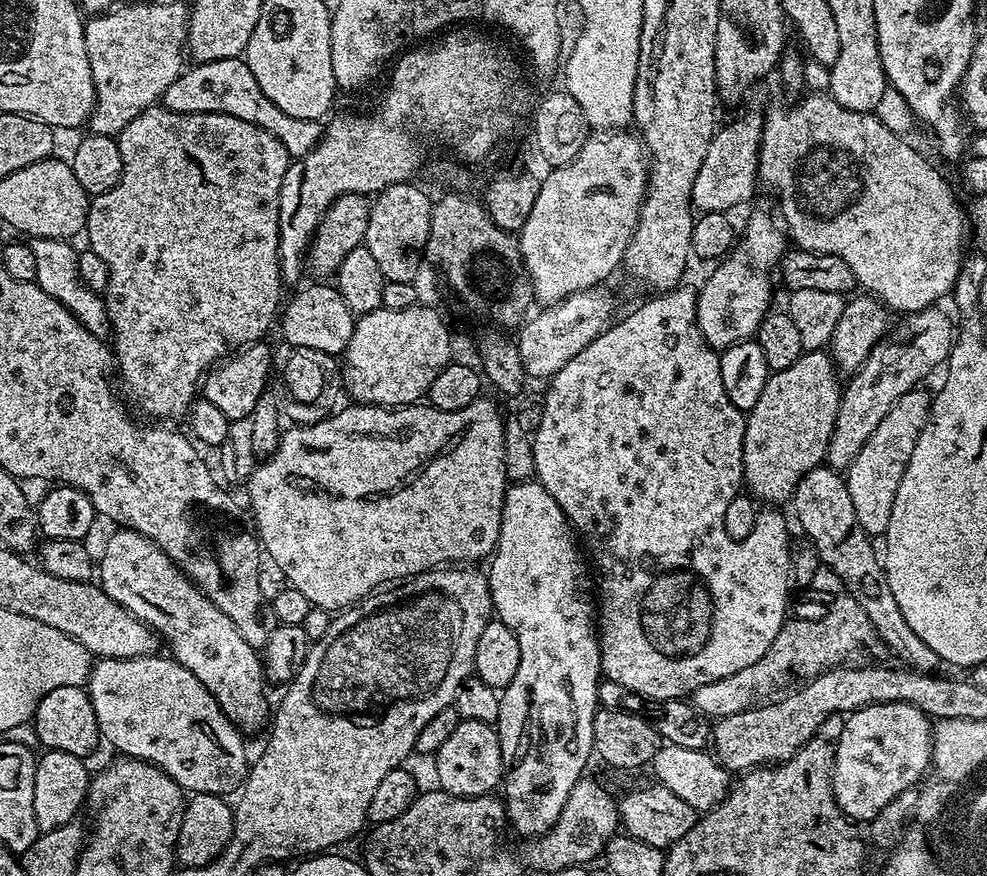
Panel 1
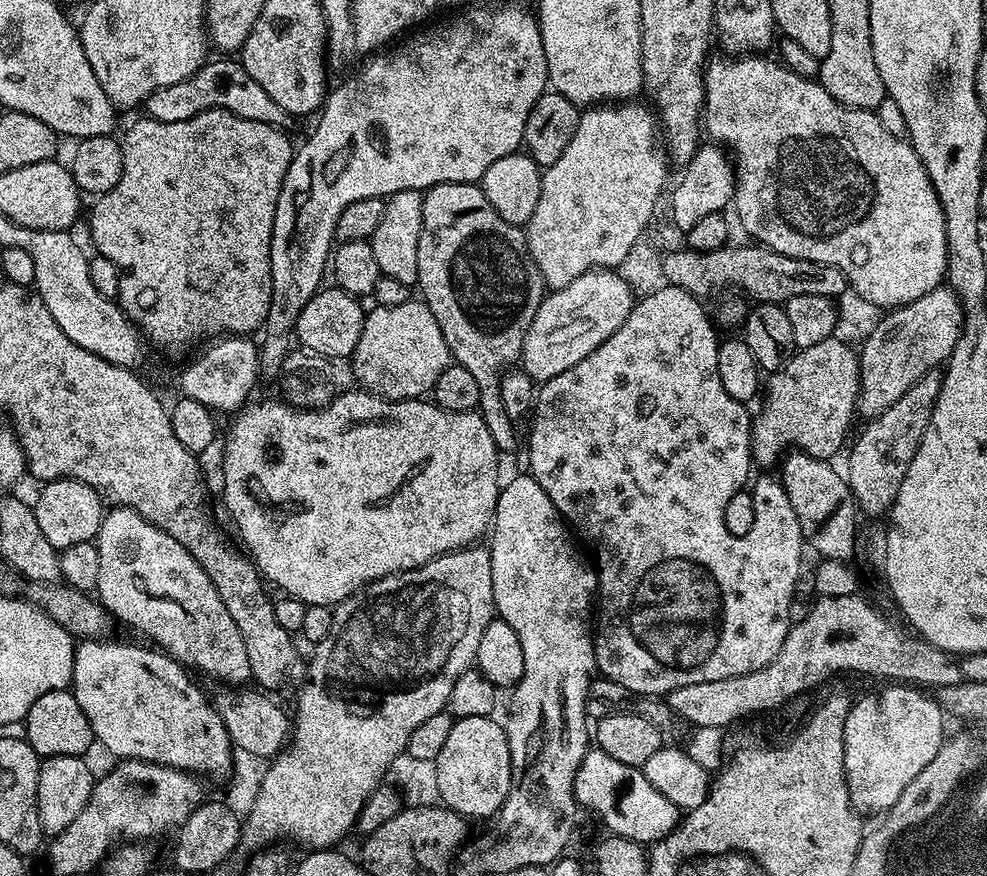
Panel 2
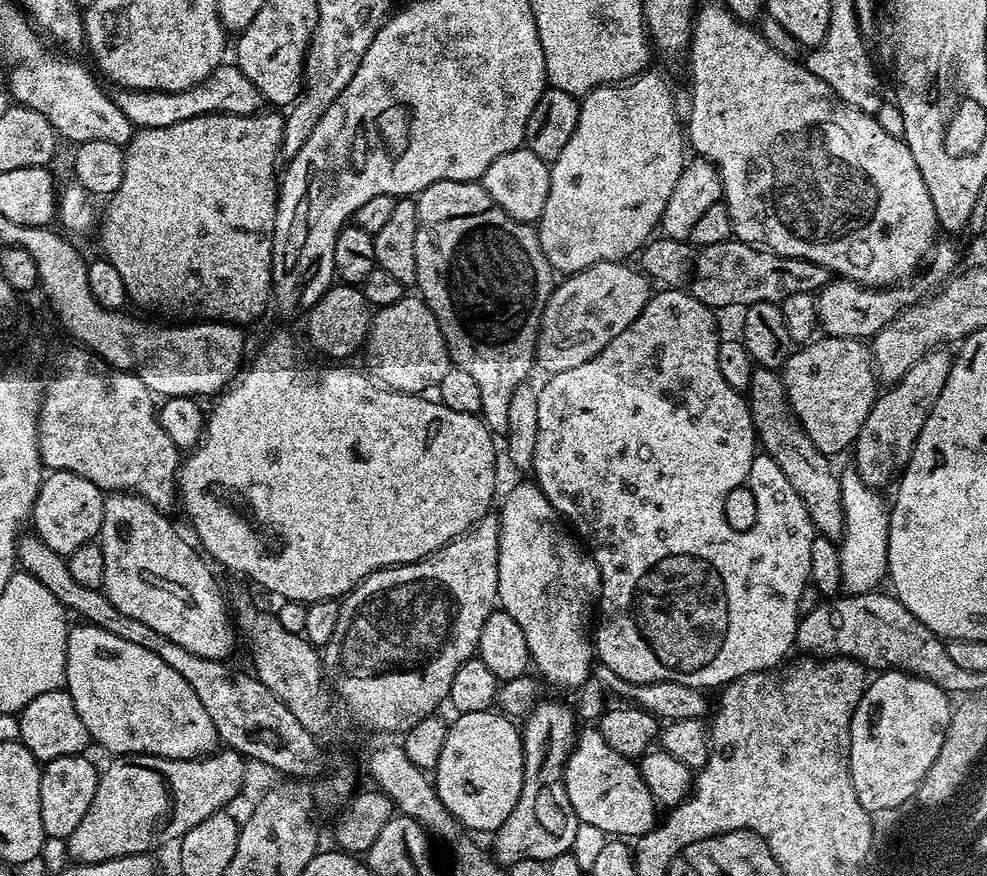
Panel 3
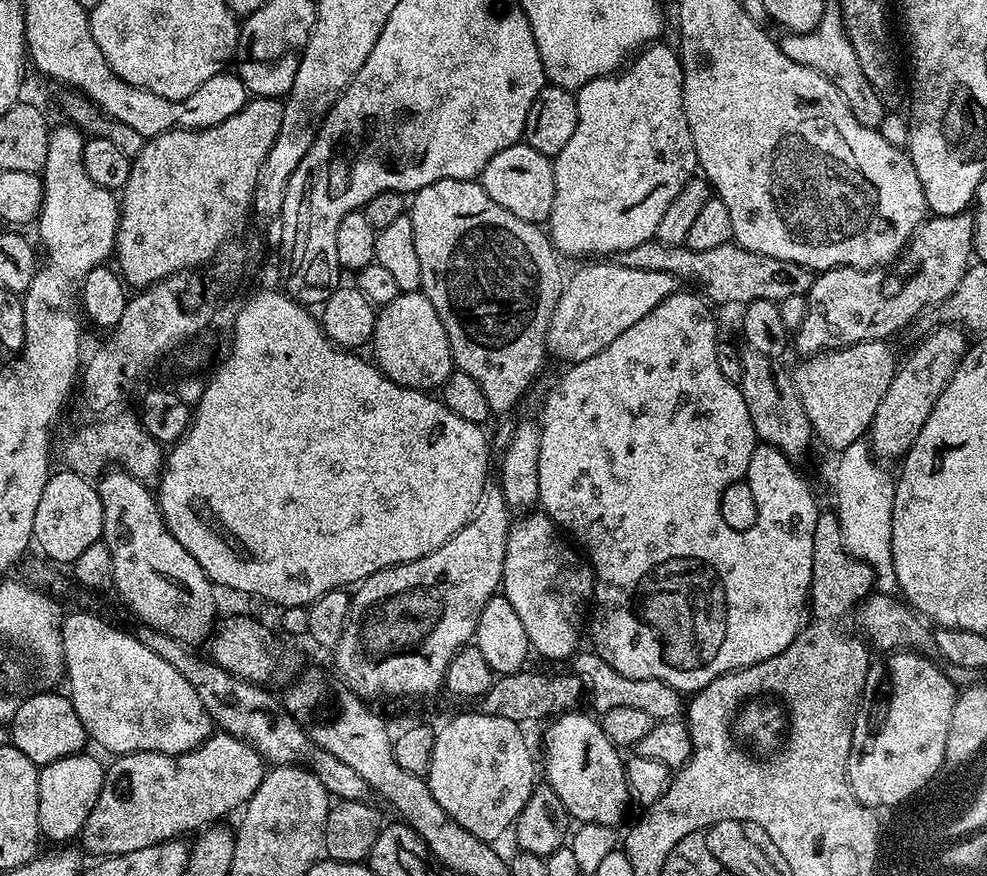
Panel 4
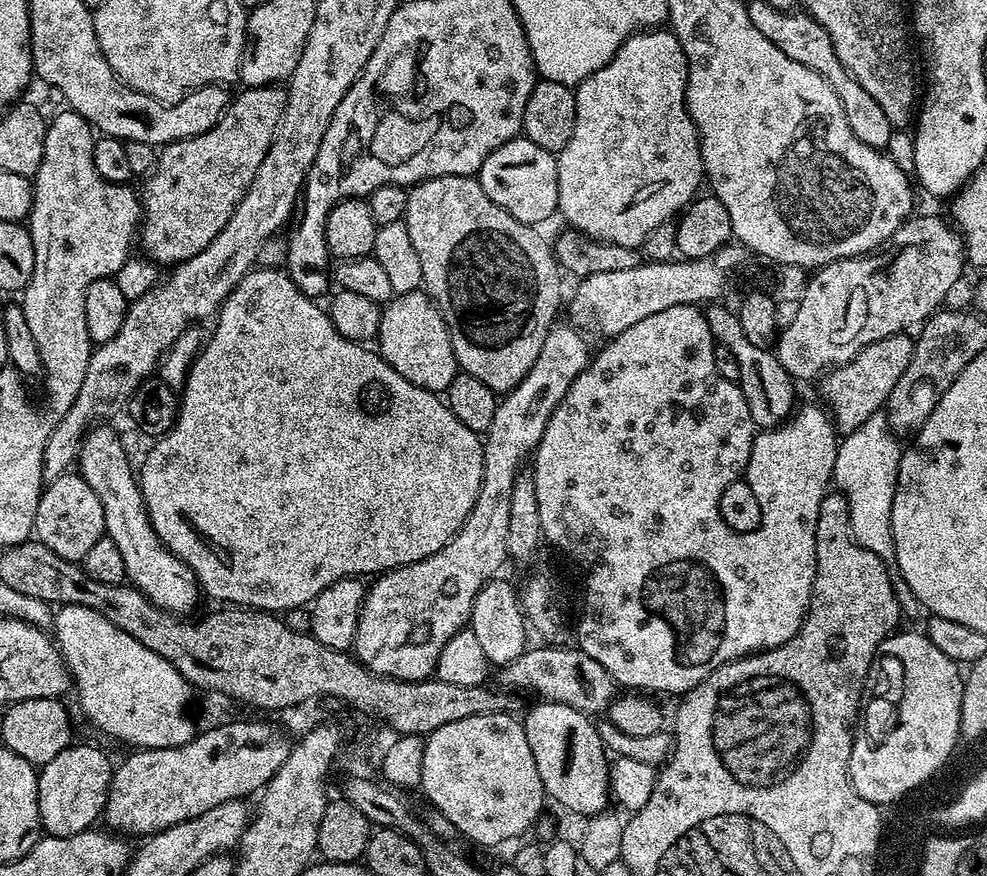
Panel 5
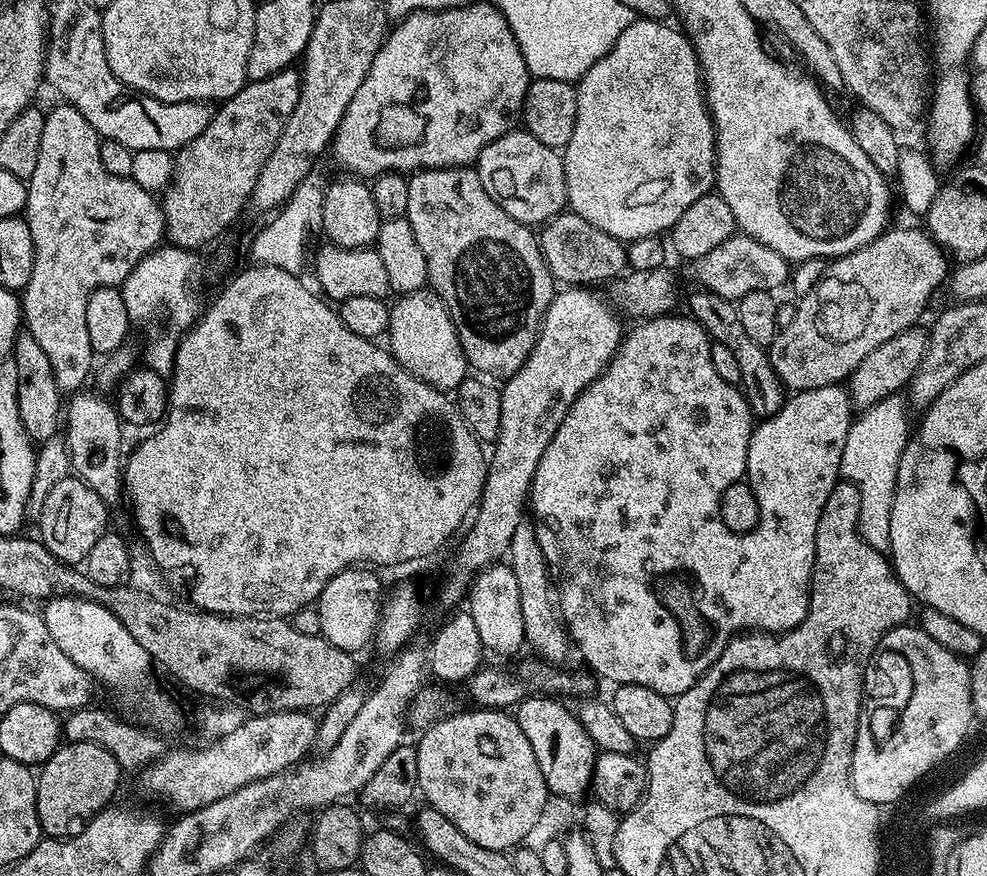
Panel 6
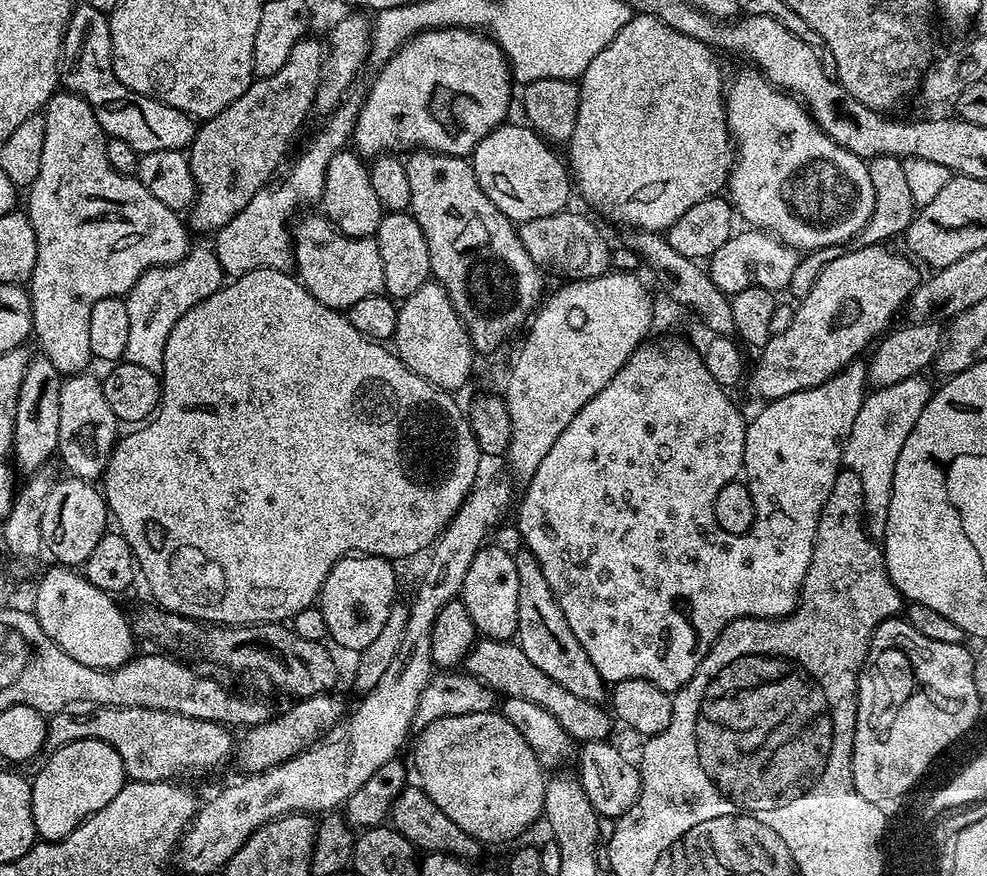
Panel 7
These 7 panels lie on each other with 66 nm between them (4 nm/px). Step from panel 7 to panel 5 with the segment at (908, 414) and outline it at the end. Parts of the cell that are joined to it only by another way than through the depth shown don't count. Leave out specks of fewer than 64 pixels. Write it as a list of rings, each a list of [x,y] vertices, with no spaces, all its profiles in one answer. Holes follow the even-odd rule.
[[[883,411],[875,412],[858,430],[847,433],[836,445],[836,457],[834,458],[834,470],[832,478],[835,487],[846,498],[850,506],[850,530],[852,536],[861,548],[870,550],[870,554],[878,554],[882,562],[889,566],[896,563],[896,551],[894,550],[894,534],[892,533],[892,507],[894,506],[894,490],[896,479],[900,469],[902,444],[899,444],[897,433],[888,425],[888,417]]]

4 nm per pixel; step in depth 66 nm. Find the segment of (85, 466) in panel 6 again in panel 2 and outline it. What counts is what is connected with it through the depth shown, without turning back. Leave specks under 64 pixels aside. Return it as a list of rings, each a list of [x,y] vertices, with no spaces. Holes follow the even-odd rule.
[[[112,506],[107,509],[104,521],[100,523],[100,532],[96,535],[94,543],[98,550],[98,586],[96,587],[95,595],[108,613],[119,623],[121,620],[122,623],[129,624],[132,628],[137,628],[142,635],[149,636],[153,640],[151,643],[157,649],[163,650],[172,659],[180,661],[187,669],[193,670],[192,668],[197,668],[198,671],[205,672],[206,675],[213,676],[216,680],[221,680],[224,683],[221,685],[244,686],[252,680],[250,657],[246,654],[246,642],[242,638],[242,634],[238,634],[238,626],[234,626],[234,618],[230,618],[230,610],[226,610],[226,602],[222,602],[218,590],[214,590],[214,582],[210,582],[210,574],[206,574],[206,570],[202,570],[200,563],[193,558],[180,542],[170,538],[170,534],[166,530],[162,530],[158,526],[154,526],[146,518],[142,518],[142,514],[138,514],[129,508]]]

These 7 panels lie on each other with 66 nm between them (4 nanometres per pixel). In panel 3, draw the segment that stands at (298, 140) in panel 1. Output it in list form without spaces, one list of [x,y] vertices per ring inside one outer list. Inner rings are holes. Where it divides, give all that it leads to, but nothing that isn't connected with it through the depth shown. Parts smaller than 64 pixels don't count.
[[[222,62],[202,82],[181,92],[142,92],[134,88],[120,88],[114,99],[118,110],[130,118],[137,129],[174,126],[174,122],[186,122],[190,118],[205,116],[211,112],[233,112],[236,116],[252,116],[261,111],[262,97],[258,86],[242,74],[235,63]]]

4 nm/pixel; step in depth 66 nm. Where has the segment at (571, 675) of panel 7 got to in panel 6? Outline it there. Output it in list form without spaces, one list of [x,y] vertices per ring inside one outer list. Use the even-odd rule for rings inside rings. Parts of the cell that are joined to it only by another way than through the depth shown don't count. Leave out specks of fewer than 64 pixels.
[[[523,518],[518,522],[514,538],[510,538],[506,560],[514,570],[514,578],[518,578],[518,594],[522,594],[522,626],[527,647],[532,647],[536,651],[533,653],[539,659],[547,660],[553,666],[567,665],[568,655],[573,655],[574,645],[567,627],[562,623],[558,604],[554,599],[554,584],[550,579],[548,563],[542,554],[542,546],[538,546],[536,530],[531,519]]]

